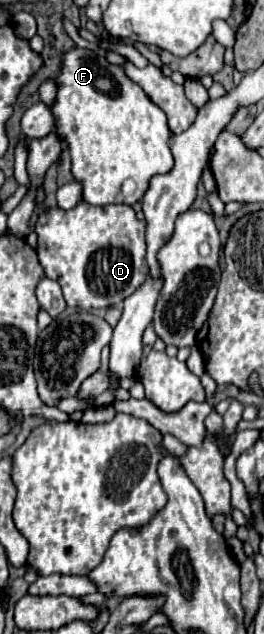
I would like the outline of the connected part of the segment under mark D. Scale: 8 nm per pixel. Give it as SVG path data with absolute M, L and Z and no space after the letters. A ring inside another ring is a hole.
M78 203L74 209L64 211L60 207L46 207L38 217L34 231L38 233L38 259L48 279L60 283L64 299L72 307L82 309L106 309L120 305L132 295L148 277L146 263L146 221L138 219L130 205L90 205Z

